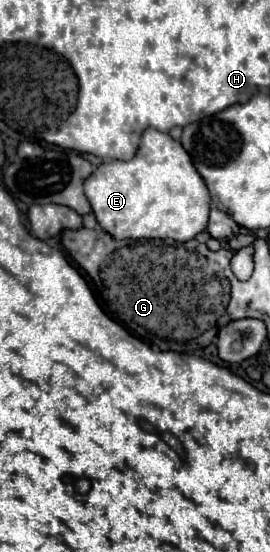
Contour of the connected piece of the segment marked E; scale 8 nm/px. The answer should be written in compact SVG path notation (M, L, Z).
M146 128L132 160L102 162L84 182L98 224L114 238L192 240L208 224L210 194L182 144L166 132Z

